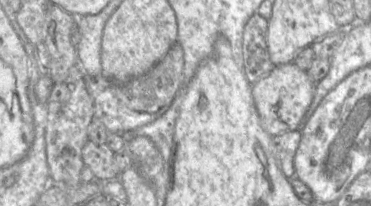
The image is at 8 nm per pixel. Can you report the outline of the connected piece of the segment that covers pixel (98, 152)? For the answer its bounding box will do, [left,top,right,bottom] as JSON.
[82,140,119,182]

